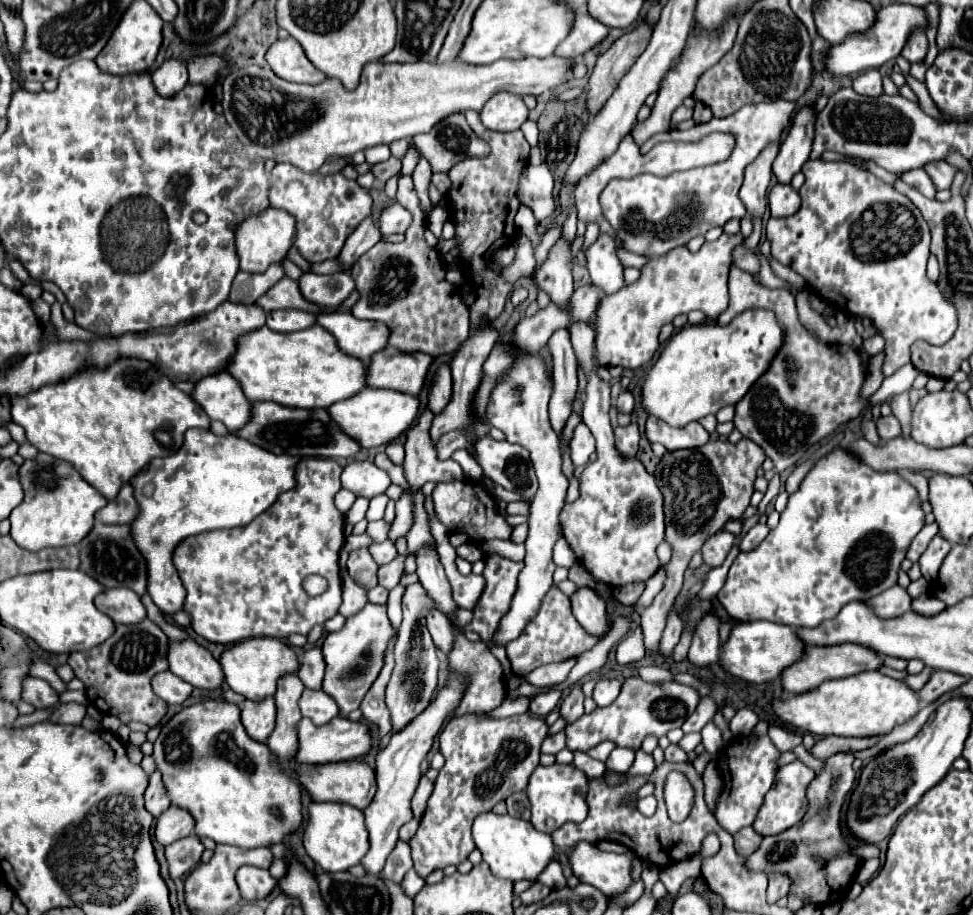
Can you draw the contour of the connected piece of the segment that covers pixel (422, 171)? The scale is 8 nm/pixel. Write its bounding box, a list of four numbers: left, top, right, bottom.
[409,138,432,218]

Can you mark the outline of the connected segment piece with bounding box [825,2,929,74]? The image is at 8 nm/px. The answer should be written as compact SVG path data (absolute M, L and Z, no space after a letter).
M893 2L885 8L877 10L877 20L869 28L869 32L863 34L851 34L843 44L831 46L825 54L825 66L831 74L859 74L861 70L871 70L871 68L881 68L887 60L897 58L901 50L905 48L909 34L915 30L927 30L927 12L925 8L913 6L913 4L899 4Z

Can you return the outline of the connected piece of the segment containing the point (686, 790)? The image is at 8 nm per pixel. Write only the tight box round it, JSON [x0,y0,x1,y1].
[665,772,693,822]

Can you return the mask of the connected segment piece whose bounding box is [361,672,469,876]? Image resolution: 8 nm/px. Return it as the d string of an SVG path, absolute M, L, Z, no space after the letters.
M449 672L447 684L435 694L435 700L431 700L429 708L421 712L421 716L413 718L401 732L395 732L387 744L377 756L377 794L373 802L363 810L365 824L369 833L369 852L363 856L361 866L365 868L367 874L379 874L385 866L387 856L395 848L397 842L397 832L399 828L411 820L411 796L419 784L421 772L419 766L425 760L427 752L433 746L433 738L441 730L443 722L453 716L457 710L457 704L461 702L461 692L465 692L465 684L469 684L469 676L461 676L459 672Z

